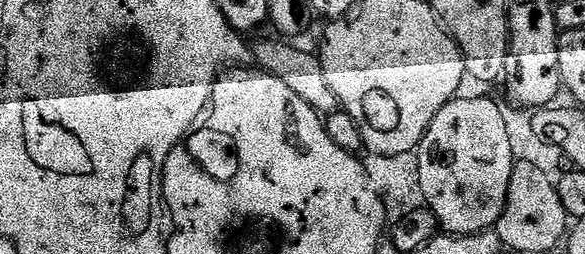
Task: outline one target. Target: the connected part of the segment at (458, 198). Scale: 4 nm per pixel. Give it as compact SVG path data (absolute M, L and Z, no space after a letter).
M456 97L437 113L415 154L424 204L430 207L446 234L478 235L494 228L499 222L508 199L509 180L517 162L511 149L511 130L502 109L487 97Z

